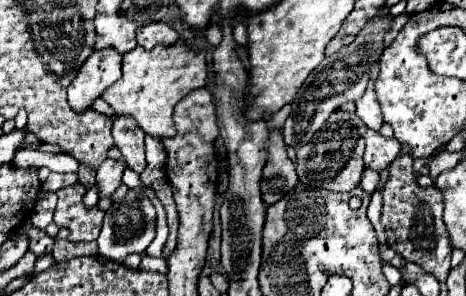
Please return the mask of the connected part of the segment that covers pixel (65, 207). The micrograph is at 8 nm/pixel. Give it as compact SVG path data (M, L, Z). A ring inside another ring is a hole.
M76 182L72 186L60 188L56 194L58 194L58 206L54 222L70 230L68 240L72 242L96 240L100 234L104 212L98 210L96 206L94 208L84 206L82 196L86 194L86 188L80 182Z

